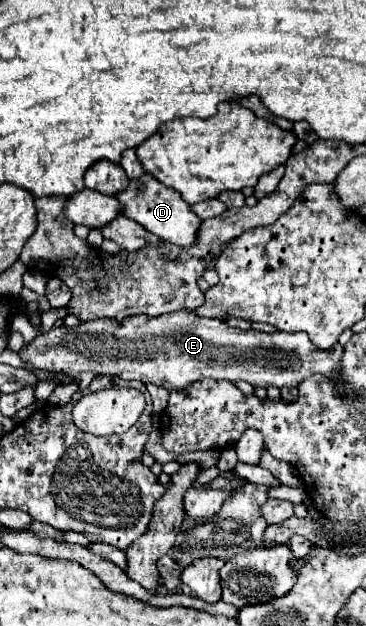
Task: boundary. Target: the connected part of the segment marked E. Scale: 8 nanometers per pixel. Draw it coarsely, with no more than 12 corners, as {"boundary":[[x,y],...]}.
{"boundary":[[191,311],[53,327],[25,365],[181,391],[201,379],[299,387],[343,347]]}

